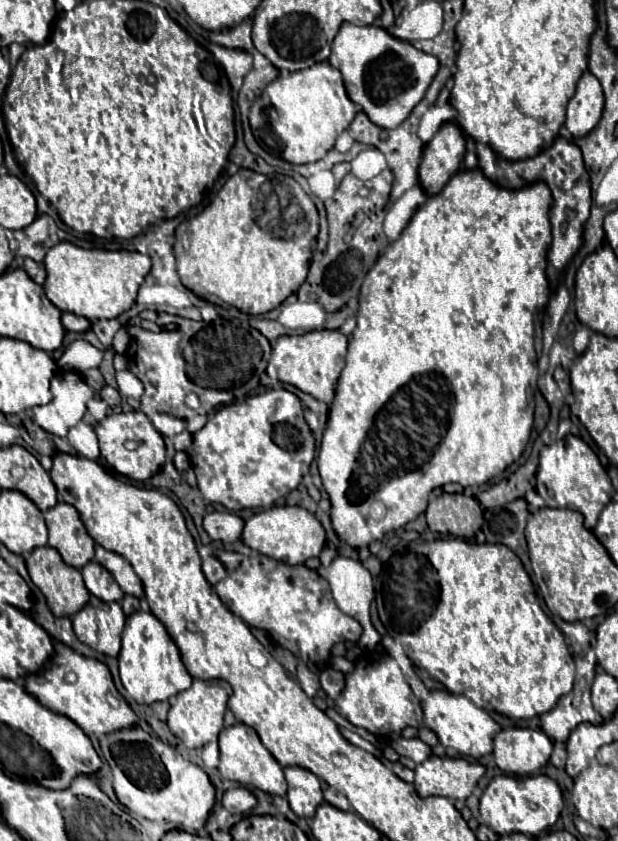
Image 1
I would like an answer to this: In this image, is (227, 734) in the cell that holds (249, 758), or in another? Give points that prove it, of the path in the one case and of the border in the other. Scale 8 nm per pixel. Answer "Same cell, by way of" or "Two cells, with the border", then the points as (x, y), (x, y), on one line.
Same cell, by way of (237, 745)

